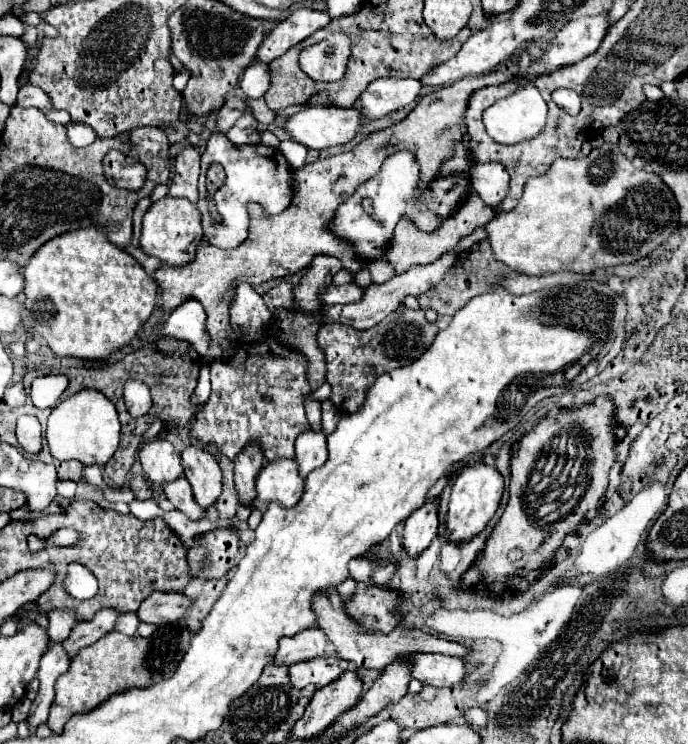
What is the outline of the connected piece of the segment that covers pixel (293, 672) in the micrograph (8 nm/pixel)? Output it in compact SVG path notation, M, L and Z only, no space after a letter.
M336 655L316 657L312 661L300 661L290 665L290 681L292 687L304 689L306 685L316 685L318 689L338 679L344 671L350 669L350 661L340 659Z

